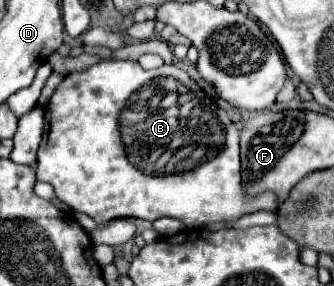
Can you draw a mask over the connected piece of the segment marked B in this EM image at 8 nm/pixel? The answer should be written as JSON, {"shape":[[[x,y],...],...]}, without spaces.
{"shape":[[[103,60],[83,72],[75,72],[63,78],[55,94],[51,96],[47,108],[47,134],[45,134],[45,144],[39,146],[37,152],[37,180],[47,182],[55,188],[55,196],[71,206],[77,212],[83,212],[91,216],[97,224],[107,224],[109,220],[115,218],[141,218],[141,220],[157,220],[163,216],[177,218],[181,220],[187,228],[203,228],[211,222],[223,222],[223,220],[235,220],[243,214],[257,212],[257,210],[277,210],[277,198],[275,194],[259,194],[257,198],[247,198],[243,196],[241,190],[241,164],[239,164],[239,130],[235,124],[229,120],[227,112],[221,110],[189,76],[185,70],[177,66],[163,64],[161,68],[155,70],[143,70],[137,62],[131,60]]]}

